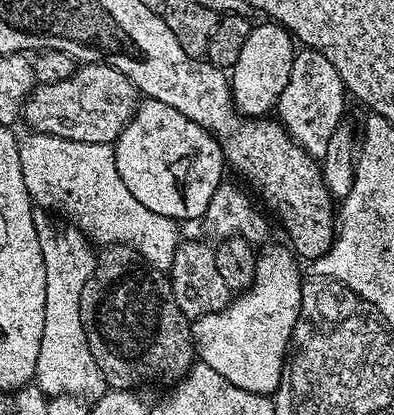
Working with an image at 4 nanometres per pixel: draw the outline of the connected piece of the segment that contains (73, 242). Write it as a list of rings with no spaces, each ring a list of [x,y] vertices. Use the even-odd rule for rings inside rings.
[[[34,132],[27,140],[23,139],[19,143],[18,153],[20,154],[20,170],[24,170],[26,175],[28,194],[31,201],[37,205],[34,210],[34,225],[40,238],[40,250],[44,254],[44,278],[46,279],[44,338],[40,338],[40,358],[36,358],[34,380],[39,390],[45,392],[47,397],[60,394],[72,394],[83,398],[103,396],[108,391],[108,385],[100,366],[96,366],[92,358],[92,350],[88,350],[84,322],[80,318],[82,287],[90,283],[90,279],[94,277],[96,263],[96,248],[86,241],[86,236],[91,236],[98,246],[126,244],[130,248],[135,248],[153,268],[166,274],[169,273],[172,258],[180,243],[179,221],[164,218],[164,214],[152,214],[148,206],[140,206],[140,202],[132,198],[128,186],[124,186],[124,178],[120,178],[116,170],[114,149],[109,144],[72,142],[68,138],[56,138],[43,132]],[[41,207],[47,208],[50,212],[62,211],[75,225],[65,224],[64,221],[49,216]]]

